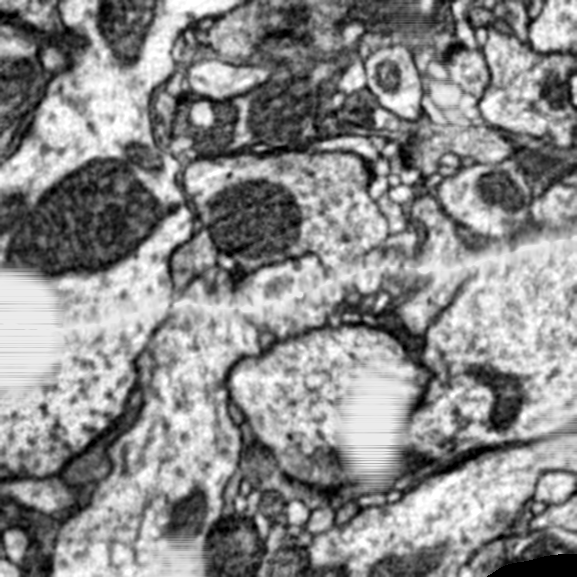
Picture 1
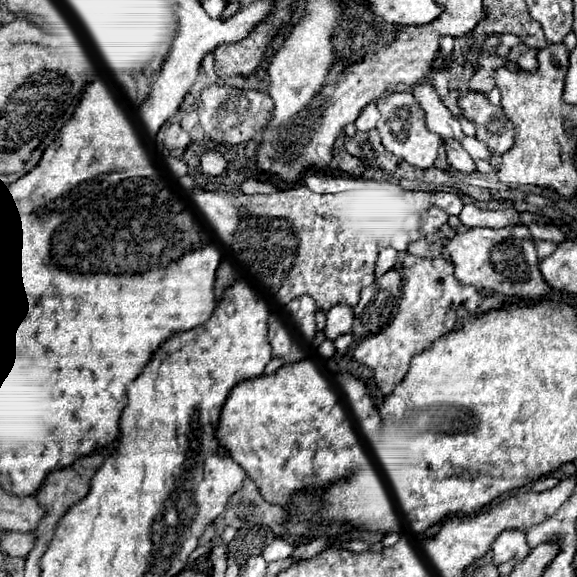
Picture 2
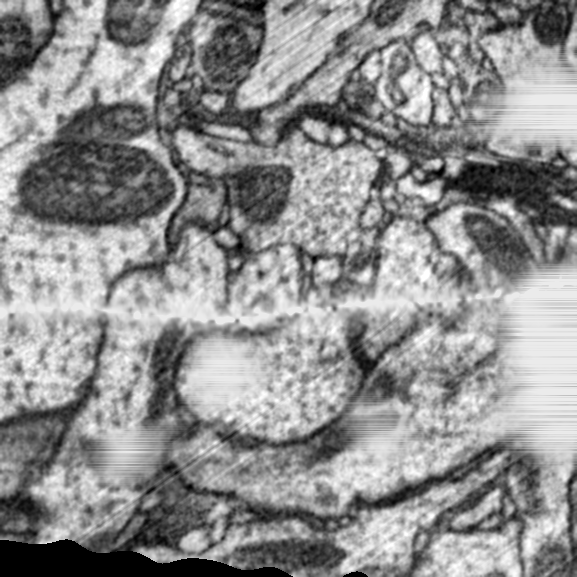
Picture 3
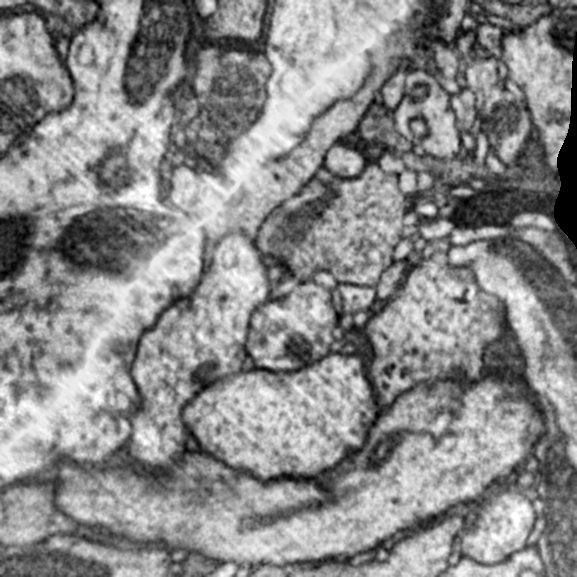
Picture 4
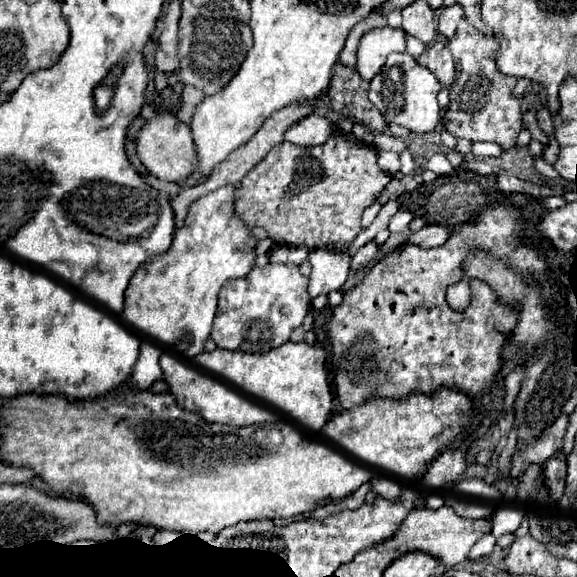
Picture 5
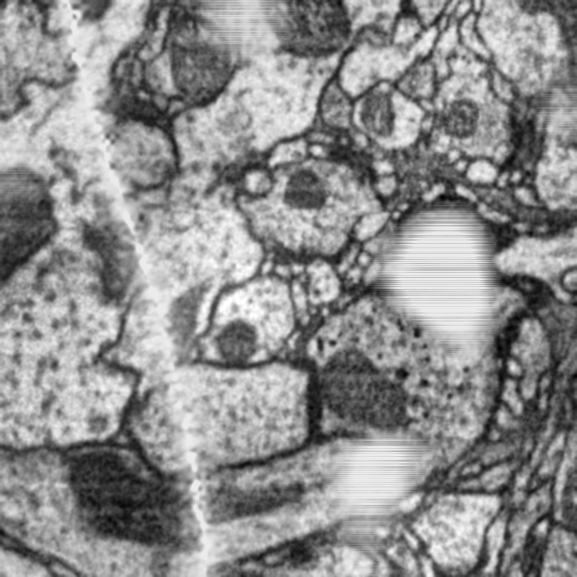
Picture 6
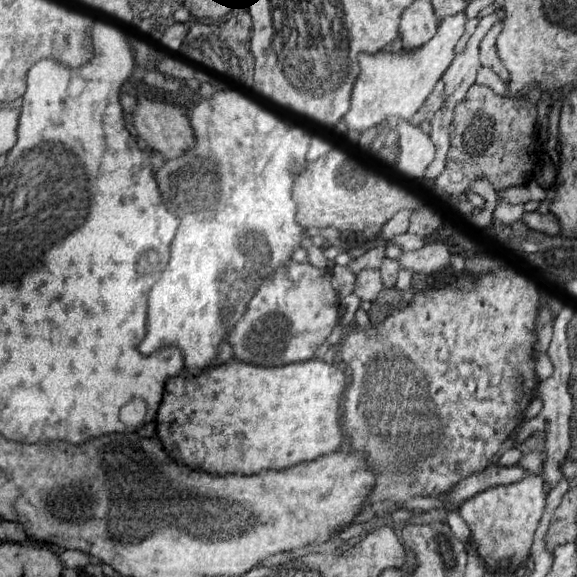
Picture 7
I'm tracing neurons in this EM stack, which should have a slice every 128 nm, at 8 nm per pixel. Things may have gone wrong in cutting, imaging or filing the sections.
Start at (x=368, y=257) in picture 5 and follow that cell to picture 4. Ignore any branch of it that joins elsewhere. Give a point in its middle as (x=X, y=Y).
(x=388, y=284)

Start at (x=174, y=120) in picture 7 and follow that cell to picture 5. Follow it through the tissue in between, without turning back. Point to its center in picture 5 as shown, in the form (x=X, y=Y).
(x=164, y=145)

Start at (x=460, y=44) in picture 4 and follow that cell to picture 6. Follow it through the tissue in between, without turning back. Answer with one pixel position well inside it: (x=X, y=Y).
(x=449, y=41)

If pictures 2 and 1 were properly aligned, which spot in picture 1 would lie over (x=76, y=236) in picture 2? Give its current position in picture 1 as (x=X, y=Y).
(x=41, y=233)

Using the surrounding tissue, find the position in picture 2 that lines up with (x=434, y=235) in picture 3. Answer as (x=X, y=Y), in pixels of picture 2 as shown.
(x=452, y=271)

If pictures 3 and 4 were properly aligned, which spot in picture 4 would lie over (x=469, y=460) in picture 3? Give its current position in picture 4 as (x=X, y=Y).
(x=501, y=485)

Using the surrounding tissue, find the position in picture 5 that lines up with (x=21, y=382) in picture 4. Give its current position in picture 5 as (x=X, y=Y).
(x=13, y=316)

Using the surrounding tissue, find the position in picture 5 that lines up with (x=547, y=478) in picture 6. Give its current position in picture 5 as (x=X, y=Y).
(x=554, y=465)

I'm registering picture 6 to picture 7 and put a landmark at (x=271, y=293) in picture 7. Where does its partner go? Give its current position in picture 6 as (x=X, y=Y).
(x=231, y=299)

